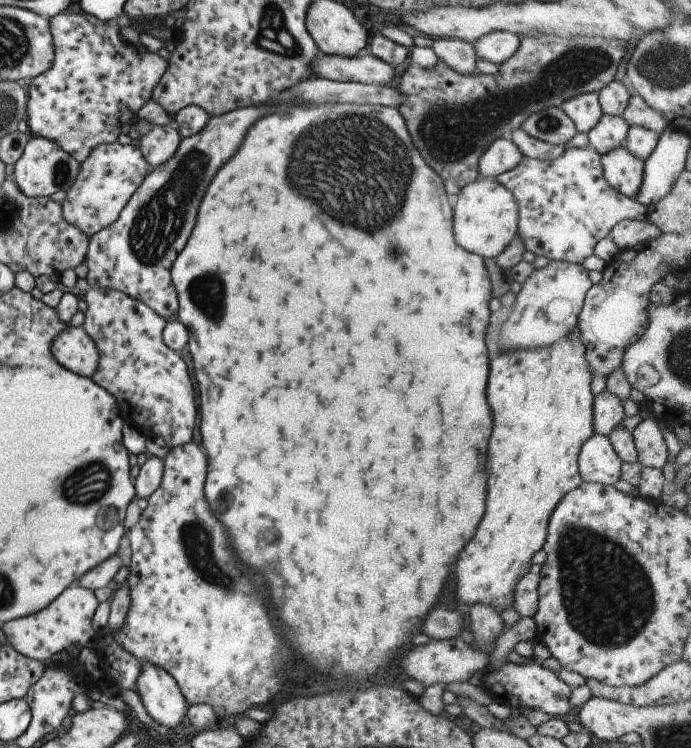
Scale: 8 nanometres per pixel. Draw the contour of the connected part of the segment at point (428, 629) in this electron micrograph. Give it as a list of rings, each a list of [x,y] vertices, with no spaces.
[[[435,606],[425,622],[421,624],[421,632],[429,638],[441,638],[441,640],[447,640],[450,638],[459,637],[459,633],[462,628],[463,618],[453,612],[453,610],[445,610],[445,608],[439,608]]]

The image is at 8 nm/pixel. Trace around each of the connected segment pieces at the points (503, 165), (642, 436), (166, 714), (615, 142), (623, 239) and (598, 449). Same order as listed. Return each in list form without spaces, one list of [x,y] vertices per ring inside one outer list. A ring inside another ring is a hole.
[[[494,138],[478,158],[478,173],[483,178],[495,178],[515,167],[522,157],[509,138]]]
[[[653,417],[642,419],[631,434],[640,466],[661,471],[667,460],[667,448],[656,421]]]
[[[141,659],[141,672],[137,676],[136,693],[145,712],[159,726],[167,730],[177,730],[181,722],[185,723],[185,712],[189,708],[177,683],[161,668]]]
[[[602,115],[597,124],[586,133],[588,147],[600,156],[608,154],[624,145],[628,128],[621,116]]]
[[[625,219],[613,226],[608,237],[617,249],[621,249],[631,248],[648,239],[658,238],[660,233],[657,227],[648,220]]]
[[[593,434],[580,448],[577,474],[586,483],[612,485],[620,478],[621,464],[607,437]]]

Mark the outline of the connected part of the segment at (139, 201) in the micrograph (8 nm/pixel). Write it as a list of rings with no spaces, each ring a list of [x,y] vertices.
[[[281,99],[280,101],[275,101],[272,103],[268,101],[267,103],[260,103],[259,105],[242,107],[224,114],[220,116],[213,116],[208,118],[208,122],[205,126],[202,127],[200,132],[193,134],[189,137],[181,138],[177,151],[171,158],[169,158],[168,162],[161,164],[153,168],[153,170],[149,170],[148,174],[145,176],[145,179],[141,182],[141,185],[132,193],[132,196],[129,198],[129,201],[123,206],[123,209],[120,211],[118,218],[112,224],[109,224],[106,228],[99,230],[97,233],[94,233],[91,237],[88,238],[88,246],[86,247],[86,254],[84,259],[84,264],[87,265],[87,276],[85,280],[87,281],[88,287],[101,287],[103,289],[112,289],[118,291],[120,294],[125,294],[127,297],[131,299],[140,301],[142,304],[145,304],[150,310],[153,310],[154,314],[157,314],[159,318],[164,318],[168,320],[169,318],[174,318],[175,312],[177,312],[177,292],[175,292],[175,288],[173,288],[173,284],[171,284],[171,280],[169,280],[169,270],[177,255],[181,252],[181,248],[185,246],[185,242],[187,242],[187,238],[189,238],[189,234],[191,234],[191,228],[193,228],[193,224],[195,224],[195,214],[197,214],[197,206],[199,206],[199,200],[201,200],[201,196],[203,196],[203,192],[205,192],[205,188],[207,188],[207,184],[211,182],[211,178],[213,178],[213,170],[217,170],[223,162],[227,162],[233,154],[235,154],[235,150],[237,150],[237,146],[241,144],[241,140],[245,139],[246,131],[258,120],[264,118],[266,115],[273,113],[274,111],[284,110],[289,107],[307,107],[302,106],[301,99]]]

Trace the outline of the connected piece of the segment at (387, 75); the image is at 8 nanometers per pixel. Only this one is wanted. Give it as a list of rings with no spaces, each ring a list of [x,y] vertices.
[[[367,51],[352,58],[330,56],[319,52],[311,68],[316,78],[367,85],[389,84],[396,74],[393,67],[374,58]]]

